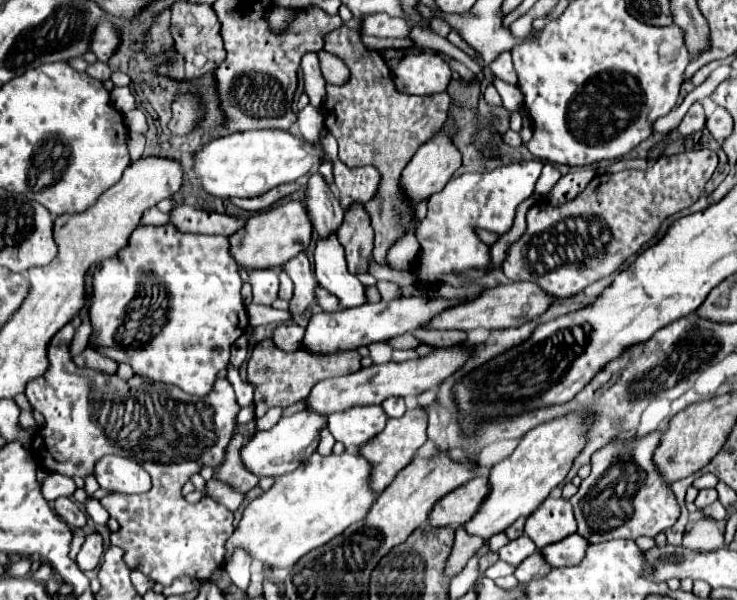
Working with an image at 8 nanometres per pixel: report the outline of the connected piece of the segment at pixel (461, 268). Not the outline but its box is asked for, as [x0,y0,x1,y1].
[412,160,542,286]

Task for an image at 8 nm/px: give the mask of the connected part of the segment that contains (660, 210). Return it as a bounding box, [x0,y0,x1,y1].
[502,148,716,298]

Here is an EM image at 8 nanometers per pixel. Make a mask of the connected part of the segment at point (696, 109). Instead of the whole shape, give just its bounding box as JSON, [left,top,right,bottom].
[672,102,706,138]

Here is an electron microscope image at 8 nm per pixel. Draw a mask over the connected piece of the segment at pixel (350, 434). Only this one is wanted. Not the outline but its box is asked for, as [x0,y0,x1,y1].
[328,406,386,448]

